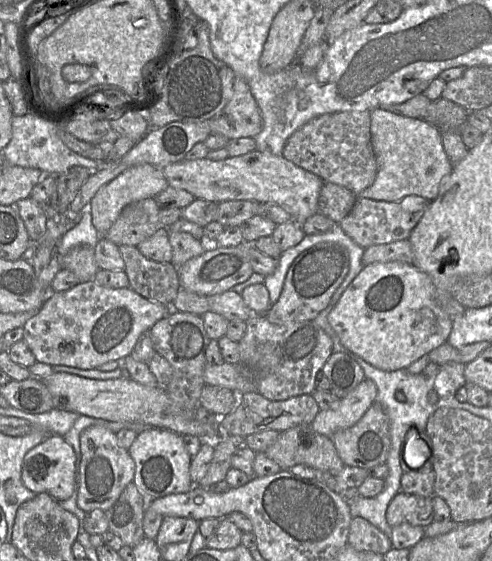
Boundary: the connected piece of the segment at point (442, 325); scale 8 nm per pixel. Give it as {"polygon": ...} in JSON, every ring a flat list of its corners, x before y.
{"polygon":[[401,262,375,263,364,267,347,287,335,307,329,313,328,322,335,333,338,335,341,344,347,350,360,356,372,366,384,371,396,371,403,368,407,369,410,364,417,361,422,356,428,354,430,351,437,348,441,344,445,343,453,327,453,319,443,310,439,304,438,293,430,277,414,265]]}

